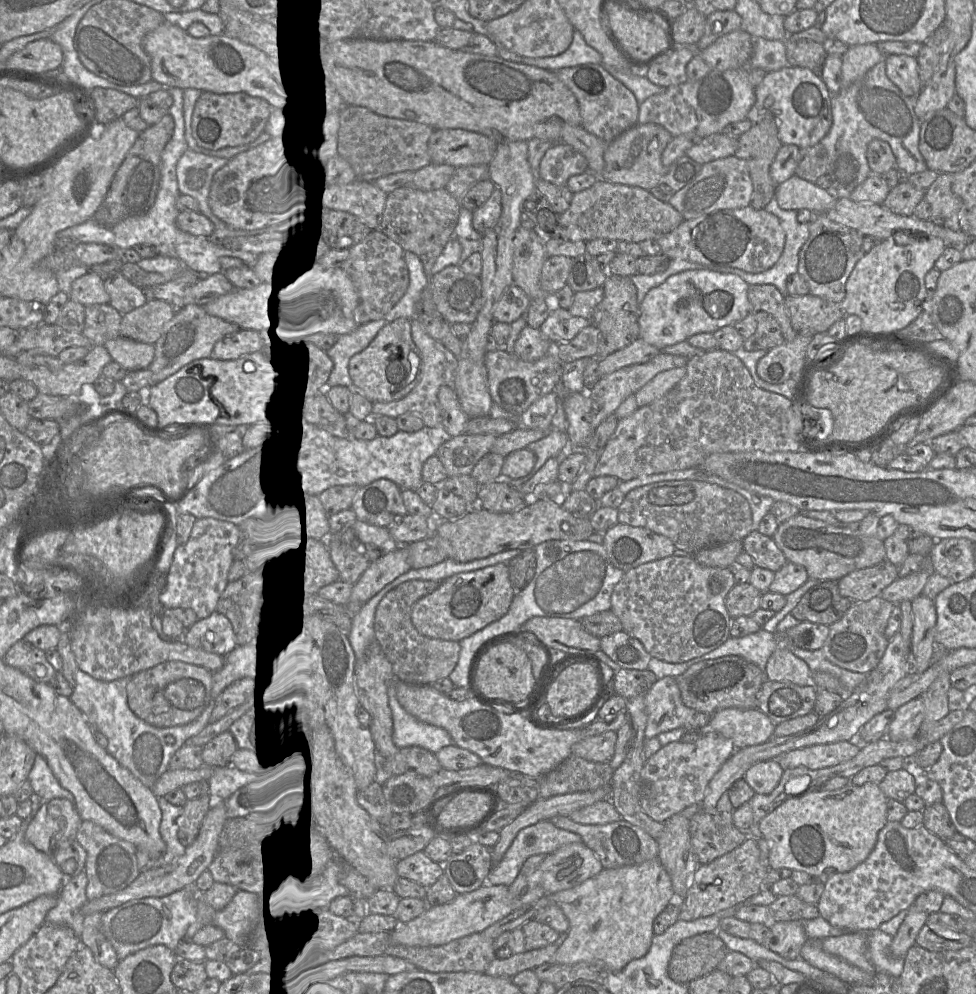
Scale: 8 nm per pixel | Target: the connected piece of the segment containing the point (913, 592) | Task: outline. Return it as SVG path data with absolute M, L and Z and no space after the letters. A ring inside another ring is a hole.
M930 566L927 570L921 570L913 574L898 577L888 587L881 596L894 605L899 605L902 601L912 601L917 596L923 594L923 589L931 573L935 572Z

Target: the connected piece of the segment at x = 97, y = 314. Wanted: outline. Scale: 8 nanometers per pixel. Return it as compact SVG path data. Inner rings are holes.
M110 303L85 307L83 334L92 346L103 346L108 340L121 336L122 314Z

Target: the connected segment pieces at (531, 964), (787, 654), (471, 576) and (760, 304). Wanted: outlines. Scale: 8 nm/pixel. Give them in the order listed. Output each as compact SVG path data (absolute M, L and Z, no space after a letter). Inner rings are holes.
M552 943L539 949L512 954L507 959L495 958L485 973L493 977L512 978L519 972L529 969L534 970L536 967L550 962L557 950L555 943Z
M777 648L769 658L766 665L766 678L800 686L813 684L813 672L809 666L787 648Z
M505 563L458 573L439 582L436 590L414 604L412 624L425 637L459 642L502 618L508 612L514 595L515 589Z
M749 285L748 299L752 312L767 312L778 321L785 341L796 338L798 332L793 329L787 314L785 296L774 285Z

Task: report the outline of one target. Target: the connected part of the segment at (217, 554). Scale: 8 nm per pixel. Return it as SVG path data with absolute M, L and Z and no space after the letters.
M215 518L195 521L189 540L178 545L166 576L166 586L160 601L166 609L191 608L199 619L209 617L217 609L218 600L228 584L228 572L233 563L232 549L240 538L237 525Z

